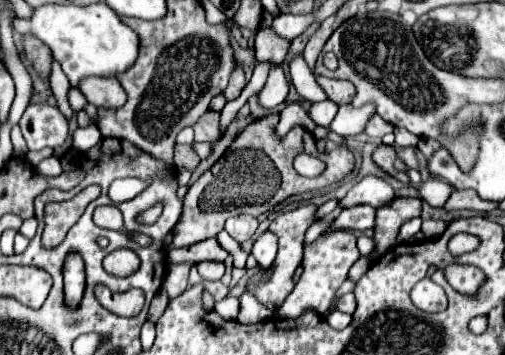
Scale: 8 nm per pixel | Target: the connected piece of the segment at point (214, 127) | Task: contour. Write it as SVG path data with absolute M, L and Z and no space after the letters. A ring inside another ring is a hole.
M206 112L196 124L194 124L194 140L206 140L206 142L218 142L222 138L220 130L220 112Z

